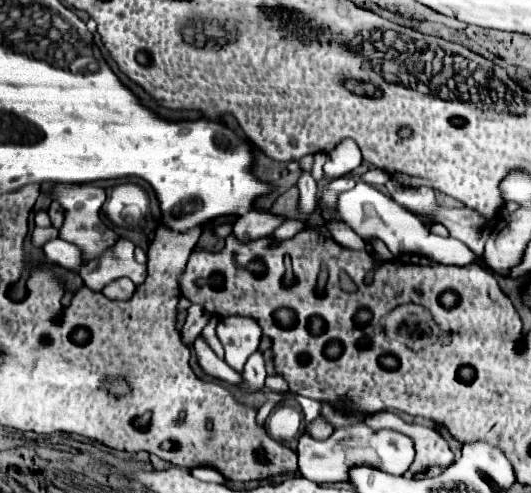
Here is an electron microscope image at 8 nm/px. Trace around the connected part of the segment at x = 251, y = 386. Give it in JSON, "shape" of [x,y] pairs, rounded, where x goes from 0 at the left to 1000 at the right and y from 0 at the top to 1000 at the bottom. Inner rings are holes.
{"shape":[[[484,710],[476,714],[465,734],[461,734],[461,746],[458,746],[458,779],[450,783],[458,795],[484,795],[495,787],[499,779],[499,730],[495,730],[495,718]]]}

